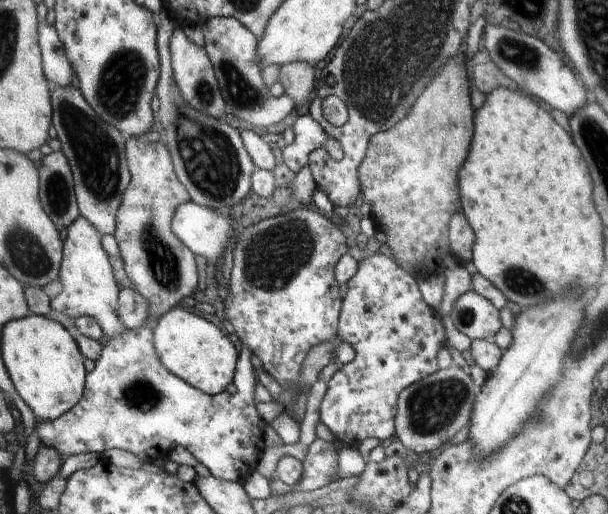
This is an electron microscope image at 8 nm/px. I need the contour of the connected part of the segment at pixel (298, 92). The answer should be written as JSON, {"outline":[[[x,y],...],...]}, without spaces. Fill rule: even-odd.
{"outline":[[[303,61],[287,63],[280,67],[278,81],[284,88],[284,94],[289,95],[295,105],[306,101],[317,86],[314,68],[312,63]]]}

